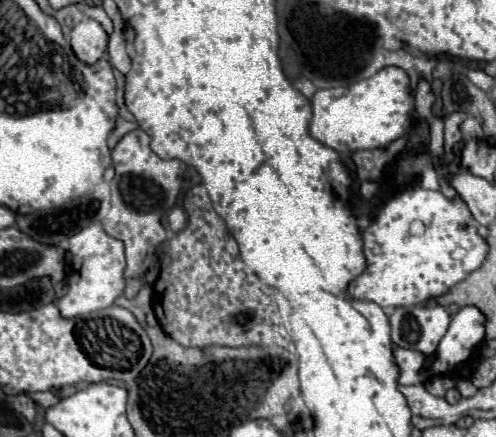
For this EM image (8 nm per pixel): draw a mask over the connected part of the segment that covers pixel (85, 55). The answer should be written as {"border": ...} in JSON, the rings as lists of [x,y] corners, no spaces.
{"border":[[[88,18],[74,26],[74,30],[70,32],[70,42],[72,42],[76,56],[82,62],[94,64],[104,56],[104,50],[108,44],[108,34],[100,22]]]}

